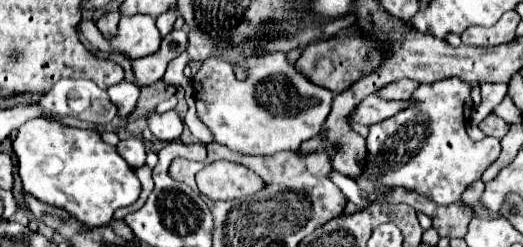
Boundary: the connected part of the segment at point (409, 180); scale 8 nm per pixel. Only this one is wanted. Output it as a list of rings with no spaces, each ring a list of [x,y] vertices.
[[[444,79],[430,85],[420,85],[412,99],[416,101],[414,107],[400,111],[392,119],[376,123],[370,127],[366,137],[366,161],[362,167],[362,175],[354,181],[362,189],[362,197],[368,201],[380,201],[390,189],[404,187],[408,191],[416,191],[426,199],[434,201],[436,205],[450,205],[456,203],[462,191],[480,179],[480,175],[498,159],[500,155],[500,141],[486,137],[484,141],[474,143],[466,133],[466,123],[472,113],[472,99],[470,99],[470,83],[460,79]]]

